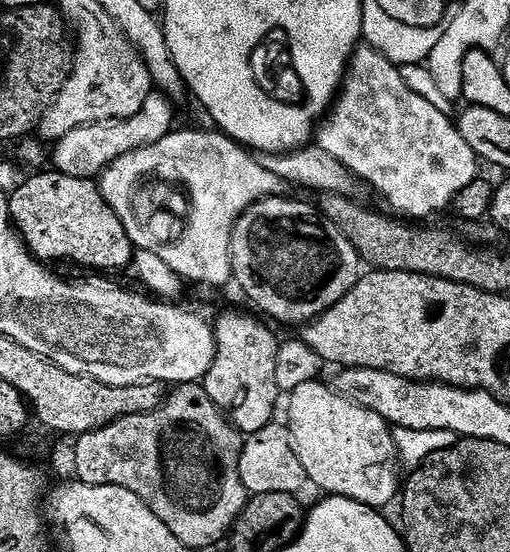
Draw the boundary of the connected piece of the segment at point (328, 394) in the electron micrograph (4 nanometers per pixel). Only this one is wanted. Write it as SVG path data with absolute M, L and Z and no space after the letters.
M315 379L300 383L300 387L289 390L288 393L290 406L286 409L285 420L288 422L294 450L305 469L307 480L320 487L321 492L356 499L365 505L383 507L393 497L395 500L400 489L400 462L391 437L391 426L376 411L365 409L363 405L342 396L329 384L321 385L320 382L321 380Z

